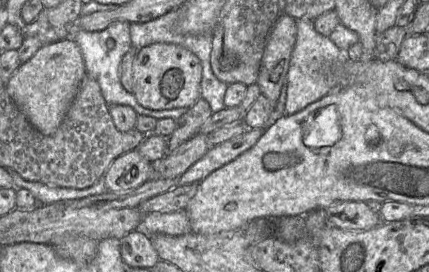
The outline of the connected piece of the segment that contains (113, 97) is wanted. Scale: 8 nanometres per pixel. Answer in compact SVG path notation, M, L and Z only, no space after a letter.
M114 21L101 31L78 30L72 38L80 47L83 55L86 72L99 84L101 94L109 106L127 105L130 106L138 115L150 116L153 118L171 118L177 120L188 108L175 108L167 110L153 110L141 106L132 93L127 92L121 84L119 77L119 67L123 56L132 47L129 23Z

